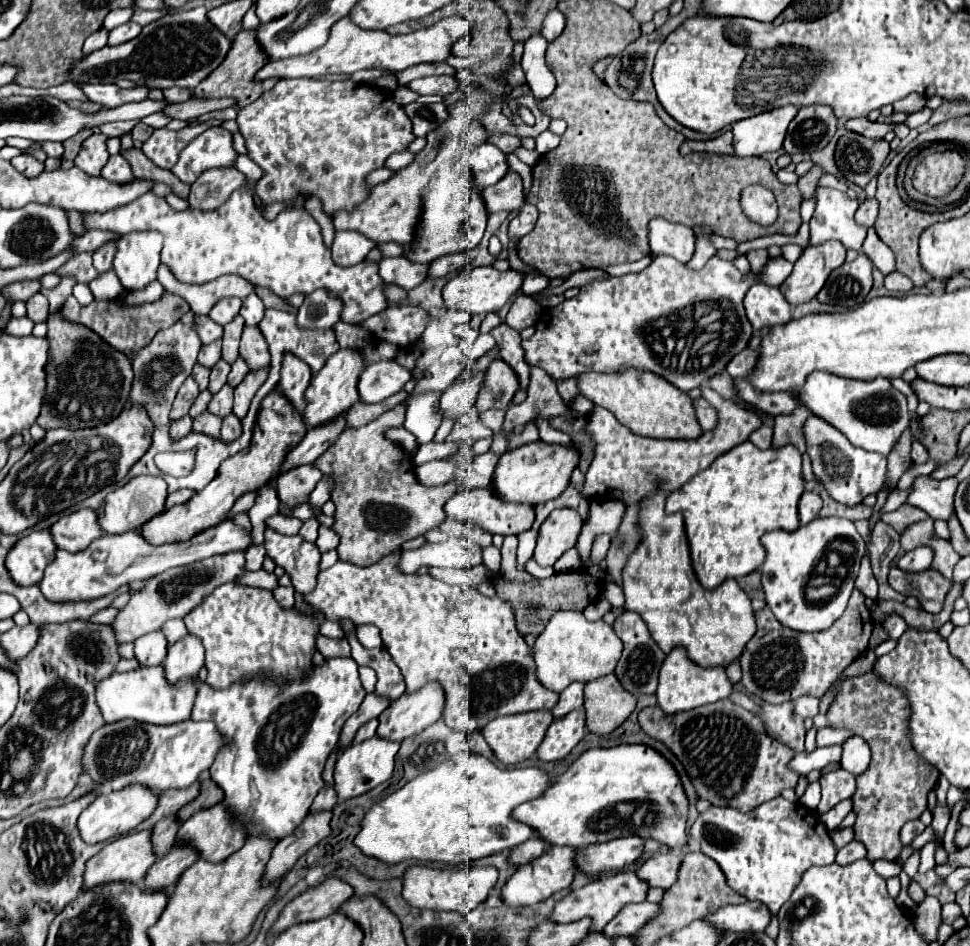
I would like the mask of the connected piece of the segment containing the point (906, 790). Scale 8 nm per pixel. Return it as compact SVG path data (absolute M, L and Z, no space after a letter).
M872 671L844 681L826 715L832 727L854 729L872 751L872 761L866 773L856 777L858 787L852 795L852 811L856 813L854 839L866 847L866 859L870 863L878 859L896 861L902 851L900 829L906 821L918 819L926 811L926 797L936 787L940 771L910 749L910 737L906 737L906 705L900 705L896 697L890 699Z

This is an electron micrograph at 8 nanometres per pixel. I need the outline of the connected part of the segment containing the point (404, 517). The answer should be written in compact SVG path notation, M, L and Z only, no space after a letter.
M400 403L360 429L346 427L314 461L314 467L320 469L322 475L334 479L330 499L336 505L336 523L332 529L340 535L338 555L342 561L358 567L374 565L382 557L394 553L394 549L400 549L404 541L438 529L446 519L444 503L458 491L456 479L436 487L422 485L416 479L410 455L384 435L390 427L400 427L404 423L404 413L406 403Z

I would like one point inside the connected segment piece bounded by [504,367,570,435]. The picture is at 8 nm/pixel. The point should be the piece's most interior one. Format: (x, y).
(543, 400)

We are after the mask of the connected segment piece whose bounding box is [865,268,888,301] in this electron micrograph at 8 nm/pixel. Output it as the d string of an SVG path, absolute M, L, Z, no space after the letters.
M873 268L873 287L869 294L866 297L866 301L869 301L876 297L885 296L888 294L888 291L884 287L884 275L877 269Z

